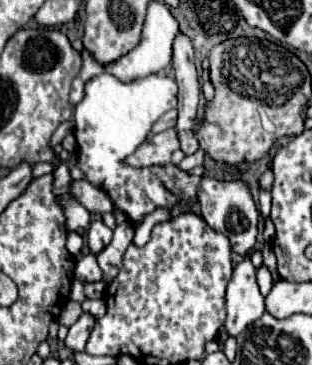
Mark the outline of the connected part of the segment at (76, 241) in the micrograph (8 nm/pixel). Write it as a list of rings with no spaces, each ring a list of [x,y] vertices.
[[[68,232],[68,240],[66,240],[66,248],[68,248],[68,252],[70,252],[72,256],[78,256],[80,250],[82,250],[82,246],[84,246],[82,236],[80,236],[78,232]]]

